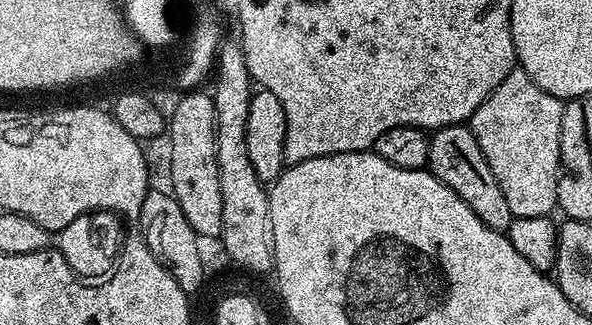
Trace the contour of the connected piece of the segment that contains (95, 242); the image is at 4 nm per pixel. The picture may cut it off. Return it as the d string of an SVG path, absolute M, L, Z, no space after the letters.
M94 211L86 213L74 219L71 223L64 226L60 232L55 234L53 239L52 233L48 230L41 229L39 226L32 227L32 237L28 233L20 233L16 241L28 243L24 247L24 252L40 252L53 244L64 256L69 268L82 279L98 279L111 272L115 264L116 256L122 245L122 234L120 235L121 220L117 214L108 211Z

